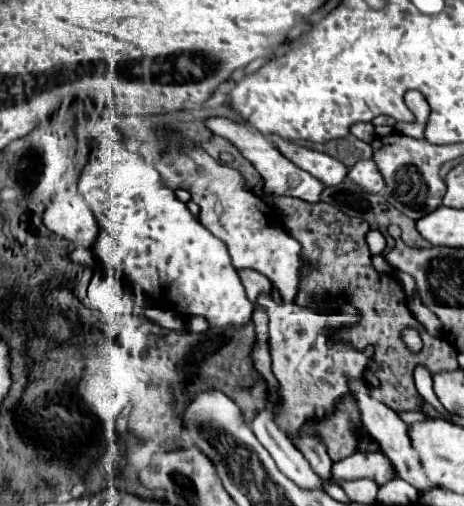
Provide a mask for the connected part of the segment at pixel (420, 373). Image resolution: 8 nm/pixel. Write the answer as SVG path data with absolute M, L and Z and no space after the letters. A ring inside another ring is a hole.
M418 364L418 366L414 368L414 384L416 384L416 390L420 392L420 396L422 396L426 402L430 402L438 412L448 414L448 412L440 406L440 402L436 400L436 396L434 396L434 392L432 392L432 374L430 374L430 370L428 370L426 366Z

